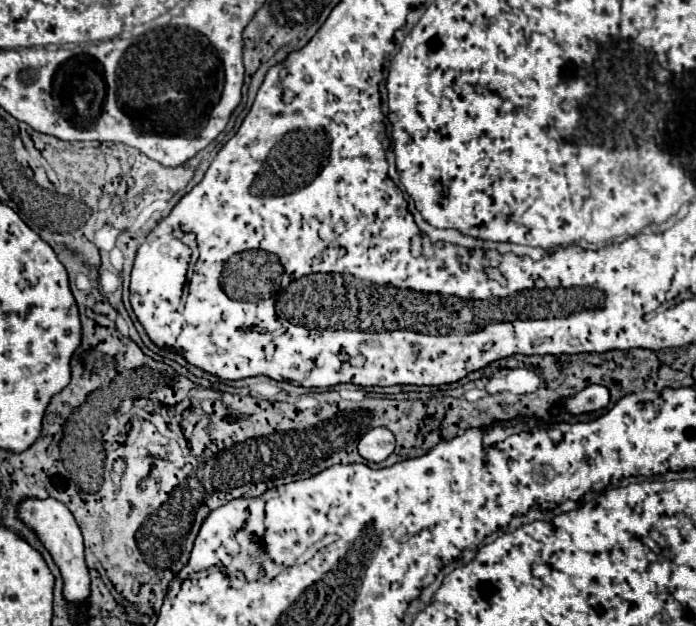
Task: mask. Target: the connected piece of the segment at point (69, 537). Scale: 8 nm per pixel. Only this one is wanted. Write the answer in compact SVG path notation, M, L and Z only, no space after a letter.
M54 498L24 500L20 506L20 518L38 534L42 544L50 550L54 562L60 566L60 572L64 578L64 598L84 602L84 598L90 594L90 590L88 590L90 576L88 576L88 568L84 564L82 534L80 534L80 528L76 524L74 516L70 514L70 510Z

